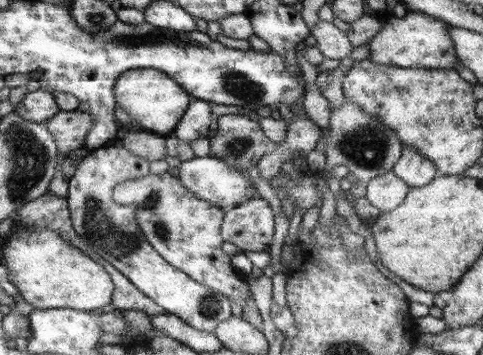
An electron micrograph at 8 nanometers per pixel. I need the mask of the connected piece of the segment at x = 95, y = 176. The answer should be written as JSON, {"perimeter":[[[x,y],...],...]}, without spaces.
{"perimeter":[[[112,141],[91,149],[68,179],[66,201],[73,228],[92,251],[116,266],[140,292],[153,299],[168,314],[177,316],[200,332],[213,333],[218,324],[232,316],[228,298],[169,264],[138,227],[136,206],[123,206],[113,198],[113,188],[118,183],[145,178],[150,173],[150,162],[134,155],[122,142]]]}

